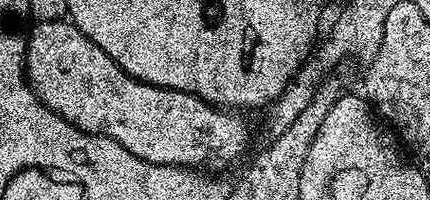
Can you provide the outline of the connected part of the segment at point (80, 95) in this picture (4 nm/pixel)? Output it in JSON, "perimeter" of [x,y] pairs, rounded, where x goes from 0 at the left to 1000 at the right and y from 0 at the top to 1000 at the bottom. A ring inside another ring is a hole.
{"perimeter":[[[165,105],[84,115],[77,140],[65,175],[65,260],[56,275],[65,425],[119,555],[142,575],[153,610],[214,675],[256,685],[274,705],[274,725],[302,745],[312,785],[330,785],[330,805],[367,825],[465,845],[477,815],[484,835],[512,835],[565,765],[567,730],[577,715],[577,635],[549,580],[556,570],[495,535],[458,475],[360,435],[295,375]]]}

